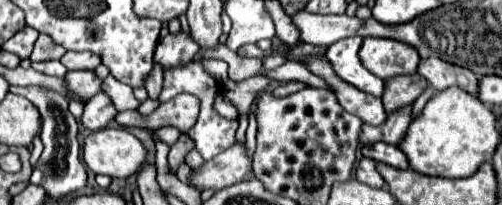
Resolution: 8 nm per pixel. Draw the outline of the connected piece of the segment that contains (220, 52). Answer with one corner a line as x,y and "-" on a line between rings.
218,45
212,51
202,51
202,57
212,57
212,59
222,59
228,63
228,77
232,81
242,81
252,75
256,75
262,69
262,59
258,57
240,57
238,53
230,51
226,45

